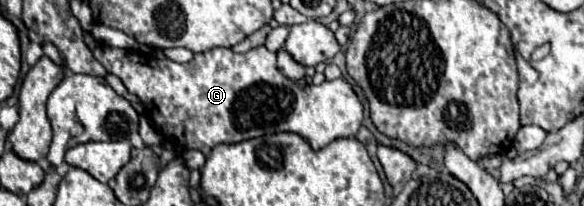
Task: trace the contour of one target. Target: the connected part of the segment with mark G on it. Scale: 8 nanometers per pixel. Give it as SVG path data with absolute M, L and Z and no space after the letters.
M97 45L93 55L107 69L107 73L117 75L127 91L141 99L151 123L161 129L163 135L175 141L181 141L183 135L183 147L197 149L203 155L209 155L211 149L219 143L239 143L279 131L297 133L305 137L313 149L321 149L339 137L355 137L363 123L363 105L347 79L339 77L333 81L323 81L321 85L301 87L277 69L277 57L267 47L255 47L247 53L235 53L233 49L217 47L195 55L189 63L155 59L153 55L109 45Z

